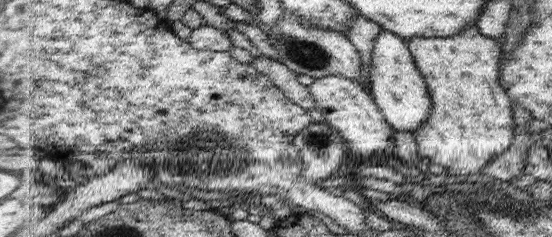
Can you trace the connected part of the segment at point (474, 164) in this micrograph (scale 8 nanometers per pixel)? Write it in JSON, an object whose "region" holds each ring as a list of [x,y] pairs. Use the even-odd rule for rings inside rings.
{"region":[[[476,25],[468,27],[468,31],[460,33],[458,37],[414,37],[412,53],[420,63],[424,75],[428,75],[428,87],[432,91],[432,98],[436,101],[436,111],[432,119],[418,131],[417,140],[421,155],[430,158],[431,162],[444,165],[454,175],[481,174],[481,170],[488,166],[494,157],[505,152],[515,140],[514,119],[512,119],[512,105],[506,91],[500,87],[498,81],[498,67],[502,49],[496,39],[484,37]]]}

